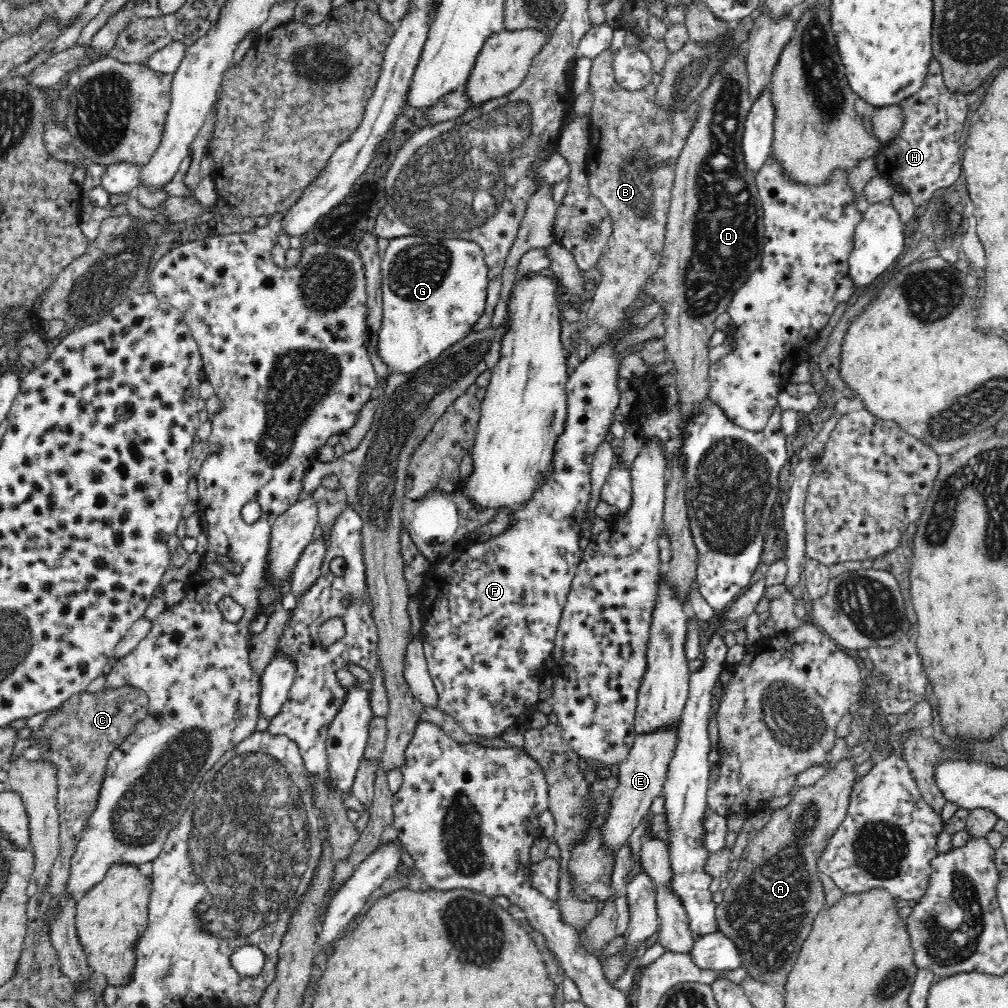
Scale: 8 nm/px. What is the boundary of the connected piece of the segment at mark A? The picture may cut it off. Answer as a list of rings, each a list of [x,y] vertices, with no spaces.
[[[854,757],[838,761],[813,786],[795,789],[793,799],[786,807],[771,811],[764,828],[760,831],[751,830],[749,834],[738,868],[730,875],[729,885],[723,891],[724,900],[717,905],[716,920],[721,933],[726,934],[740,948],[742,967],[754,980],[770,985],[786,982],[786,976],[792,970],[802,948],[802,942],[810,934],[812,920],[824,908],[823,886],[818,880],[819,870],[816,864],[825,848],[827,837],[836,831],[847,813],[849,795],[856,783],[856,767]]]

